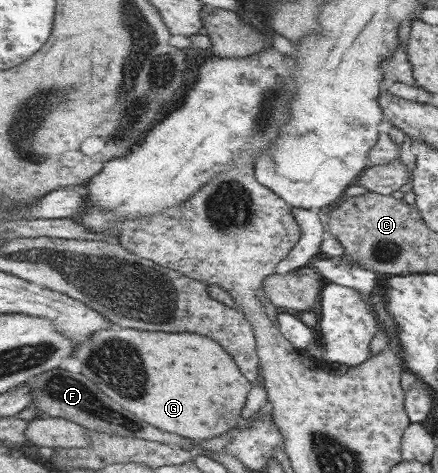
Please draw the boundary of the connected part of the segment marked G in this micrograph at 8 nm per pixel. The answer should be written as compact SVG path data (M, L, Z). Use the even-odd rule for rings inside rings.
M120 327L101 329L79 345L76 356L81 362L81 372L116 403L146 419L158 429L178 433L193 440L210 439L232 429L242 413L246 395L250 391L250 383L240 375L230 355L226 355L226 351L218 343L196 333L152 333Z

